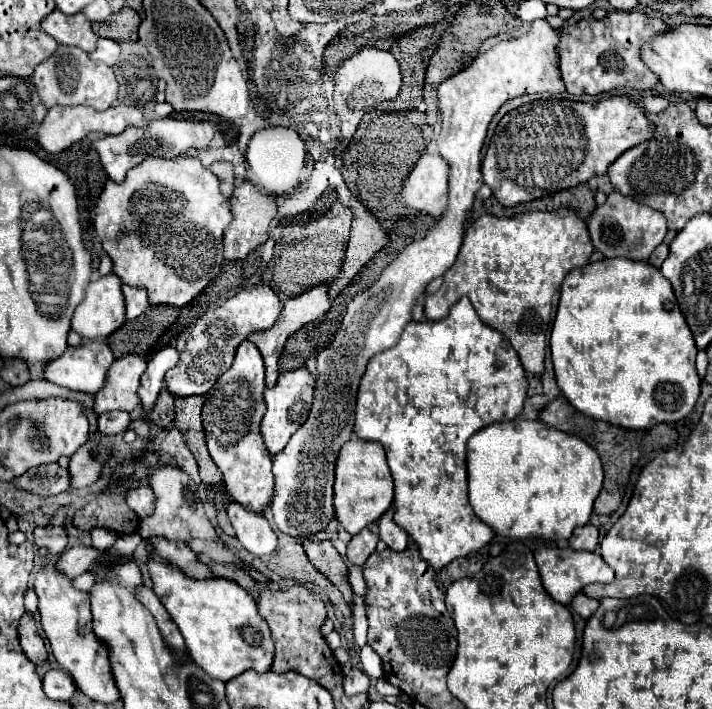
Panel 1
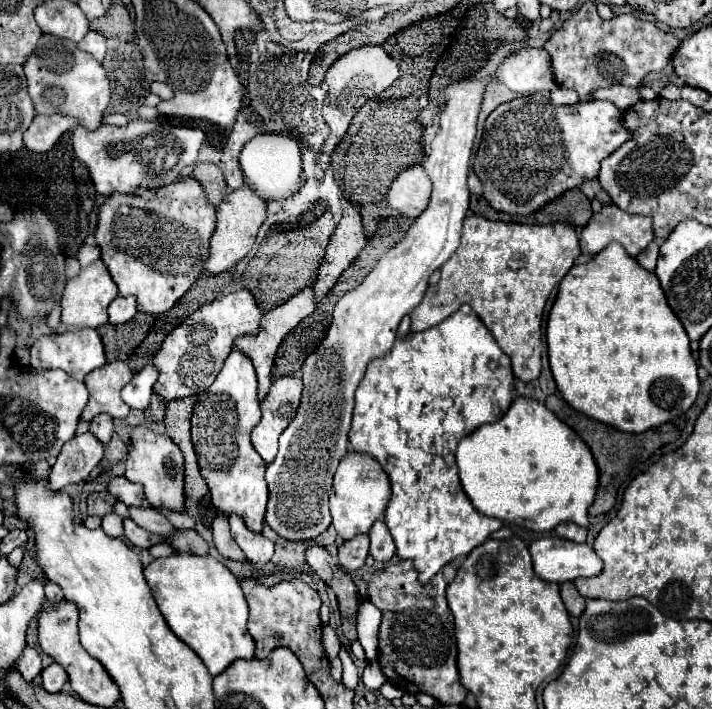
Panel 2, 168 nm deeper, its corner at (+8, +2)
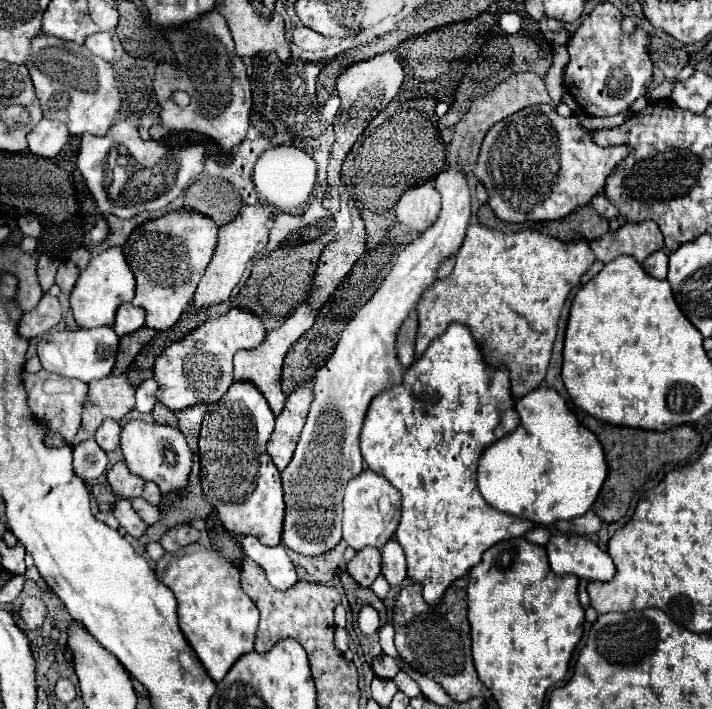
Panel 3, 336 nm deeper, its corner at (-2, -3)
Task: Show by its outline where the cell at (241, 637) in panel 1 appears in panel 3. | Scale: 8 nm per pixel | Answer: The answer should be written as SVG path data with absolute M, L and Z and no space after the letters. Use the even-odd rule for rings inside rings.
M190 544L170 558L160 580L178 600L178 620L186 640L212 680L220 682L240 656L254 650L254 634L258 628L258 608L240 586L238 566L216 550Z

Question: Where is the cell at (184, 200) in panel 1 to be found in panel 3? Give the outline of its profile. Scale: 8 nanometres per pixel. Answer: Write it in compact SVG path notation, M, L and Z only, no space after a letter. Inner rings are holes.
M180 208L156 220L140 224L122 246L126 262L136 278L134 304L146 310L146 326L168 330L176 324L182 310L192 302L196 286L210 264L218 240L218 226L196 210Z

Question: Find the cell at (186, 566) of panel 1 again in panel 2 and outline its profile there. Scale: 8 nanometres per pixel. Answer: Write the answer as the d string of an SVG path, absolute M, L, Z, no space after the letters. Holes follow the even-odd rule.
M124 519L124 537L126 537L132 545L136 545L136 547L140 547L140 549L150 549L152 545L164 541L162 535L154 535L154 533L144 531L144 529L138 527L132 519Z

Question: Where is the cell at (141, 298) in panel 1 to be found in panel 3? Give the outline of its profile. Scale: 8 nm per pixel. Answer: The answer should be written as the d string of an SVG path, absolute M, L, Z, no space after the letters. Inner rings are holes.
M122 304L116 312L116 322L114 322L114 332L118 336L126 336L136 332L138 328L144 326L144 312L140 306L134 304Z

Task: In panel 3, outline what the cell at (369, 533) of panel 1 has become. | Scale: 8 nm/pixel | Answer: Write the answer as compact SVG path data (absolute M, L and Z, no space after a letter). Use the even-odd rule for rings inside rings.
M366 546L356 552L356 556L346 566L348 574L364 588L372 586L376 576L380 574L380 550Z

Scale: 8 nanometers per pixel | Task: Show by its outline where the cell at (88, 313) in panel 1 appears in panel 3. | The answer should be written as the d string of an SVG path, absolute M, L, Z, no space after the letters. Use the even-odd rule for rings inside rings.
M118 246L100 252L90 260L90 264L80 272L80 278L70 294L70 308L74 312L74 320L80 328L94 326L112 326L114 316L120 304L130 302L134 298L134 274L126 264L126 258Z

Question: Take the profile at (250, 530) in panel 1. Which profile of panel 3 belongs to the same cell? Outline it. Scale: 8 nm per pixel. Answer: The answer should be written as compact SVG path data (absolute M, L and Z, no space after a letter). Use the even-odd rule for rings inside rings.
M244 536L242 540L242 550L246 556L250 556L258 566L264 568L268 582L276 590L288 590L296 582L296 570L294 564L290 562L286 550L282 544L268 548L258 542L254 536Z

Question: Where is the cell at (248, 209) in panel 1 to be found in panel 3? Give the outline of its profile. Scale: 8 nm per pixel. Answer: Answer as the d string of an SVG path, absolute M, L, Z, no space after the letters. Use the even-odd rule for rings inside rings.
M256 204L256 206L242 206L242 210L238 212L238 216L232 222L220 226L218 246L216 246L214 258L208 264L208 268L206 268L198 288L196 288L196 296L194 296L196 306L220 304L230 296L234 286L240 282L240 278L246 270L246 264L266 248L266 244L268 244L266 222L268 220L270 220L270 208L262 206L262 204Z

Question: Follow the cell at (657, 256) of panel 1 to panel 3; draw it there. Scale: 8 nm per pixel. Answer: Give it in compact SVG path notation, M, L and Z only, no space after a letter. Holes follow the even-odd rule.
M658 250L654 252L652 256L648 256L642 266L646 268L646 272L658 280L664 280L666 278L666 272L668 272L668 254L664 250Z

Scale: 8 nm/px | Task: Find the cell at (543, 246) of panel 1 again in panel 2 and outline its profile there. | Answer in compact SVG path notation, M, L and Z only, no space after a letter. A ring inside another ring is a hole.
M468 215L464 219L462 229L462 243L456 253L444 263L442 277L438 285L428 287L422 303L410 313L412 327L410 331L424 331L432 325L442 323L448 315L458 311L464 303L468 303L474 313L484 321L484 325L494 335L500 349L510 357L514 377L530 383L540 375L540 357L542 357L542 317L544 307L554 291L554 287L562 281L562 277L570 271L576 257L580 255L578 235L572 225L568 223L554 223L554 225L522 225L522 223L504 223L504 221L490 221L482 215Z

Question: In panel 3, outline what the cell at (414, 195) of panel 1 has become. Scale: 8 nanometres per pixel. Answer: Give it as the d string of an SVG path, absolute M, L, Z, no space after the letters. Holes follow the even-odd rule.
M432 180L422 182L420 186L404 192L396 204L396 218L412 230L424 232L440 212L440 196Z

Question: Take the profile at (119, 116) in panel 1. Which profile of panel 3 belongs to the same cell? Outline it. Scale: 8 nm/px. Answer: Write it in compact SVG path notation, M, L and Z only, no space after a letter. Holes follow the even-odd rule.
M42 118L36 124L36 128L28 134L28 148L34 156L54 158L64 148L68 138L70 138L70 132L68 132L66 124L62 124L58 120Z

